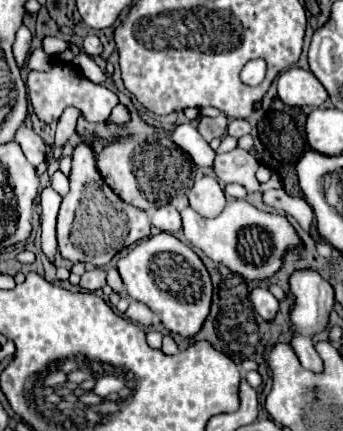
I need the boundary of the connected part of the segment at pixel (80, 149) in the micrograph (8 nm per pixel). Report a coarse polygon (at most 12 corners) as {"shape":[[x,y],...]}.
{"shape":[[91,140],[73,150],[57,216],[61,256],[105,266],[147,238],[147,212],[97,172]]}

